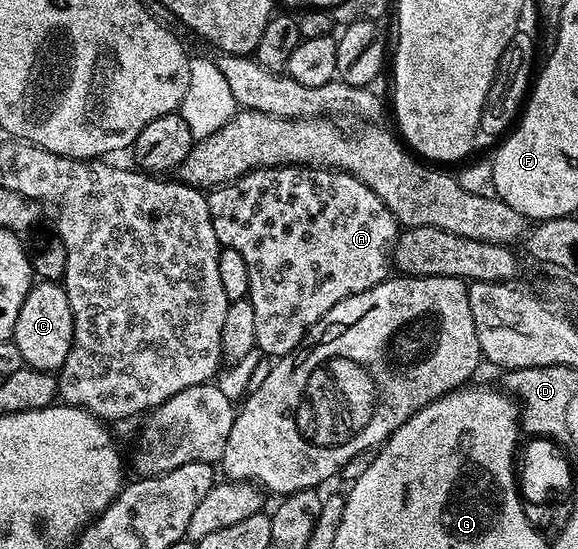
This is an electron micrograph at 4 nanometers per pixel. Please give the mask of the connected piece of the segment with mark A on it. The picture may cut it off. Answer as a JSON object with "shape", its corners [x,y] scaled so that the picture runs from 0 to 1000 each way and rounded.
{"shape":[[[474,302],[431,311],[415,319],[405,332],[375,339],[362,348],[356,362],[367,415],[374,415],[379,450],[415,459],[422,481],[429,481],[429,517],[433,519],[431,546],[436,568],[443,568],[443,619],[441,632],[452,638],[462,654],[479,656],[493,645],[503,645],[522,625],[526,612],[567,568],[567,561],[581,561],[588,546],[609,539],[616,532],[630,532],[651,517],[668,512],[678,499],[678,457],[682,443],[689,437],[692,410],[651,352],[637,342],[616,321],[583,308],[550,308],[545,302]]]}

